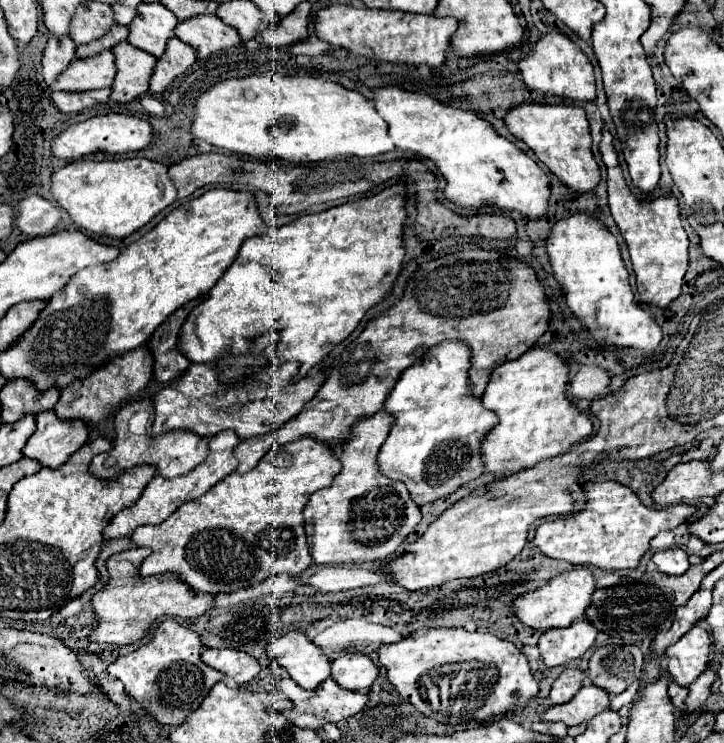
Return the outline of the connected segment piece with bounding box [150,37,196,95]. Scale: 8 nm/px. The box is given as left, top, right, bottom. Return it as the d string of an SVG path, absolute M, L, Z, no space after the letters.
M172 37L166 43L164 55L156 61L154 73L150 77L150 93L164 93L176 77L180 77L196 61L196 51L190 45L182 43L178 37Z

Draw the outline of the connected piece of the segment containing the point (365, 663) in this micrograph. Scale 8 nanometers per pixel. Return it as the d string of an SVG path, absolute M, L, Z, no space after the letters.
M346 653L340 659L332 661L332 679L342 689L366 693L376 677L378 667L364 653Z

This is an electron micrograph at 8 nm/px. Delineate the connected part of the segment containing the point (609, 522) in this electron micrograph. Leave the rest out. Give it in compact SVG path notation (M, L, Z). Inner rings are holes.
M586 483L584 485L586 505L582 511L558 517L554 521L544 521L536 529L534 545L552 559L564 559L572 565L592 565L606 571L636 569L640 557L648 551L648 543L660 531L670 531L684 523L696 507L690 505L670 505L664 509L648 509L640 503L638 495L616 483Z

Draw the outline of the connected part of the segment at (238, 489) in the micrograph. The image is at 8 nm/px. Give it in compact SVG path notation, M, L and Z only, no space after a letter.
M302 437L286 445L272 447L260 463L248 473L232 473L214 485L206 495L190 503L180 505L166 523L160 525L140 525L132 533L132 541L138 547L150 547L152 555L144 559L140 573L144 577L156 573L178 573L194 591L200 593L232 593L238 589L248 589L258 583L264 583L272 575L290 573L300 575L312 563L306 545L304 517L302 511L310 495L318 489L324 489L332 483L334 475L340 471L340 461L334 457L334 451L328 443L314 437Z

